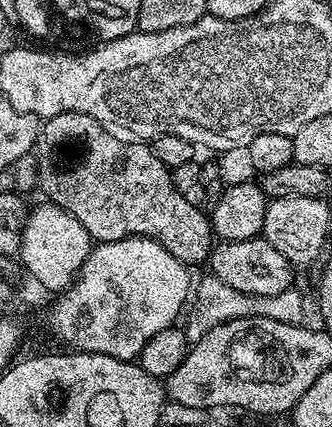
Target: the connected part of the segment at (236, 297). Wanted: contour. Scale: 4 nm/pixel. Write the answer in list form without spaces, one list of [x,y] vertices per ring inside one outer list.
[[[206,274],[200,280],[198,286],[196,283],[189,306],[189,318],[183,329],[190,343],[194,344],[205,336],[207,332],[213,330],[213,328],[233,319],[259,316],[283,323],[302,325],[306,321],[304,319],[305,304],[302,296],[296,290],[295,288],[291,288],[287,292],[281,292],[276,296],[256,297],[254,294],[237,292],[233,288],[226,286],[218,277],[212,274]]]

